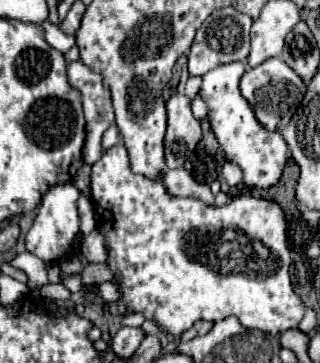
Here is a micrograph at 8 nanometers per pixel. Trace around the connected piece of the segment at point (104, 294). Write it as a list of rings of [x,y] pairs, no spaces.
[[[113,282],[99,284],[99,290],[101,290],[101,298],[103,298],[107,304],[121,300],[121,290],[119,290],[119,286],[115,286]]]

